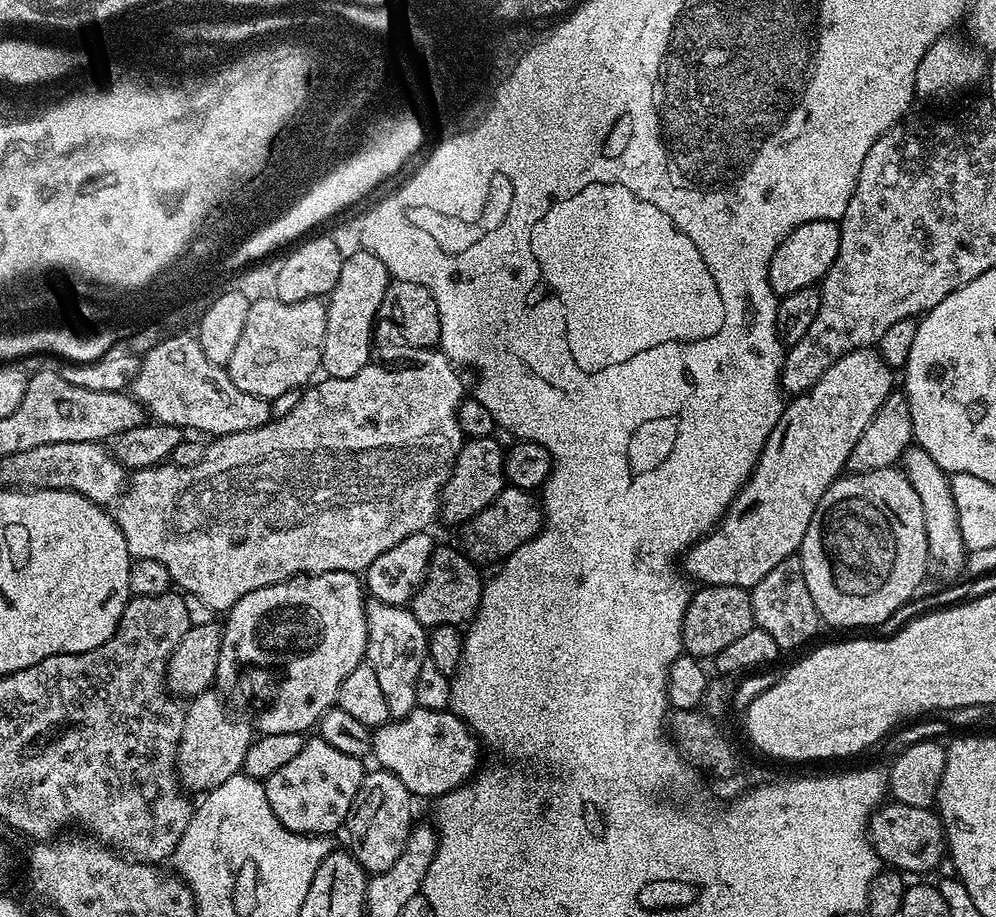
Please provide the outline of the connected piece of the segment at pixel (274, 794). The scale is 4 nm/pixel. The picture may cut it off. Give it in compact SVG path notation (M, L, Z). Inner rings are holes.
M309 739L298 758L286 762L266 781L268 801L282 826L291 832L305 834L332 834L347 821L354 798L366 775L365 761L359 756L342 754L326 741Z

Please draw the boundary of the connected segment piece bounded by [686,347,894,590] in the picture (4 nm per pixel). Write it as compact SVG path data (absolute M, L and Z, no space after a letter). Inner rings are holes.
M871 347L855 348L838 362L834 362L814 382L807 392L799 393L796 400L787 405L774 430L768 435L760 460L752 475L736 493L728 511L719 524L704 537L697 540L686 553L686 560L696 567L696 576L701 585L721 584L751 589L763 576L770 574L774 566L785 563L797 555L802 538L810 526L810 518L822 498L822 494L845 471L850 454L874 414L885 407L884 399L892 388L893 369L881 358L879 351Z

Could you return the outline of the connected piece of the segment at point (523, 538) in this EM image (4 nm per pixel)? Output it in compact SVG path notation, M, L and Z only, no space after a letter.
M507 487L491 507L467 521L463 551L477 565L495 565L501 558L511 557L518 550L518 546L522 546L527 540L533 540L543 528L545 519L541 501L533 493Z

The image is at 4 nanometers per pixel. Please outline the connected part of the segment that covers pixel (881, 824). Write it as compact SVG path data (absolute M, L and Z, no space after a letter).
M895 802L881 803L868 817L868 843L885 865L901 873L928 872L939 869L946 856L946 829L932 808L915 808Z

